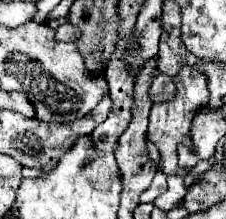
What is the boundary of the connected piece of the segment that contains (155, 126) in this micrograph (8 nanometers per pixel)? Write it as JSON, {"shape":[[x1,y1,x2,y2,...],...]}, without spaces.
{"shape":[[182,66,180,74,174,78,176,86,178,86,178,94,172,102,162,102,162,104,154,104,150,110,150,124,148,124,148,140,158,148,160,154,160,162,158,168,172,176,186,176,190,172,190,168,180,168,178,166,178,146,184,144,186,148,192,148,192,140,190,140,190,130,192,130,192,120,194,114,204,108,210,100,210,92,208,92,208,84,206,84,206,76,198,74,194,68,190,66]]}

